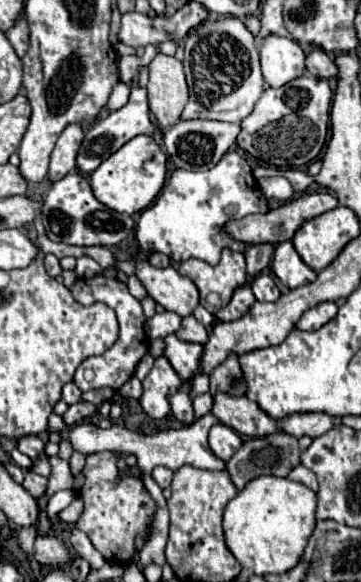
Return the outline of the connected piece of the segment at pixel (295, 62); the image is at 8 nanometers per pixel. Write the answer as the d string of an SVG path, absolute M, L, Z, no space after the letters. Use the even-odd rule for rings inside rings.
M269 35L261 41L261 71L265 81L279 89L305 73L305 53L293 39Z

